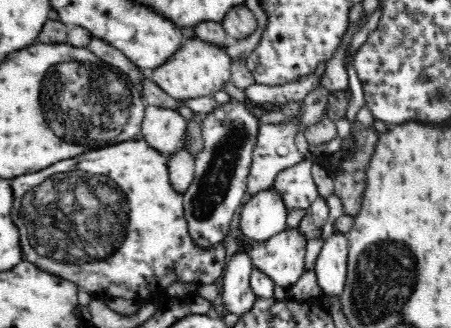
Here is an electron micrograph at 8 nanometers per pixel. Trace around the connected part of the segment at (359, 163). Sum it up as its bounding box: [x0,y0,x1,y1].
[313,120,379,218]

